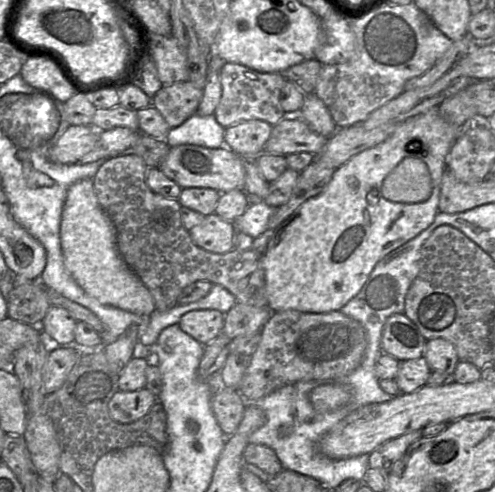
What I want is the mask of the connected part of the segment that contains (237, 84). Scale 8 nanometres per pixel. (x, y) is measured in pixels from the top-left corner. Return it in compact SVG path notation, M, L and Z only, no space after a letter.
M225 63L220 71L222 96L214 117L224 128L249 120L262 120L274 126L285 113L280 104L285 81L282 73L261 73L240 64Z

